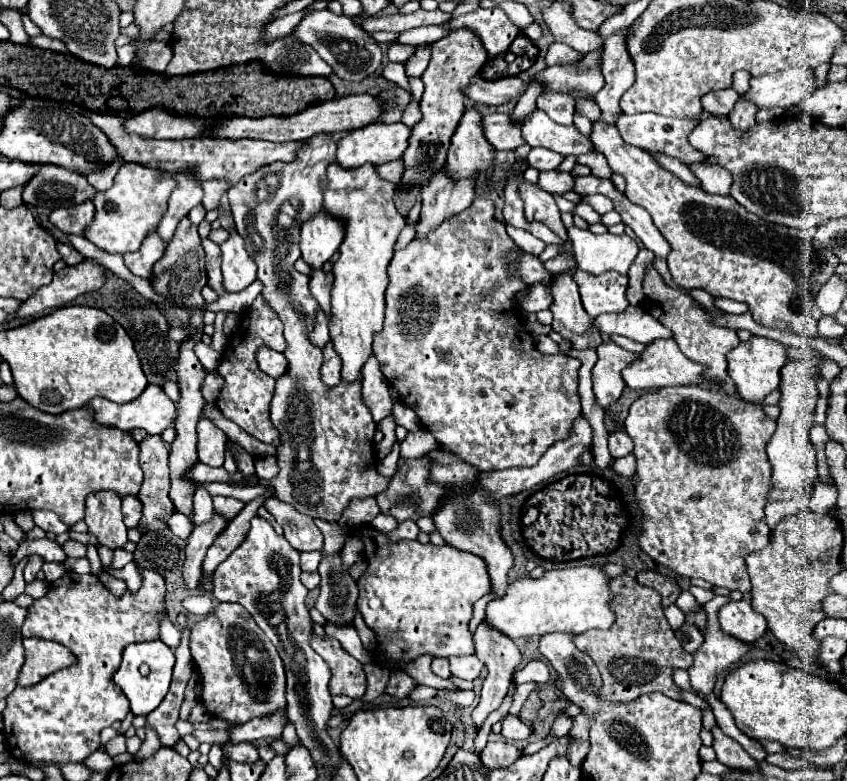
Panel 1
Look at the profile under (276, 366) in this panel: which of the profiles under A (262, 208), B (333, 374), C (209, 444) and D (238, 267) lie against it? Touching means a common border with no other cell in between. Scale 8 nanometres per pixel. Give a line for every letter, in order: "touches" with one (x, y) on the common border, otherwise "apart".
A: touches (287, 365)
B: apart
C: apart
D: apart

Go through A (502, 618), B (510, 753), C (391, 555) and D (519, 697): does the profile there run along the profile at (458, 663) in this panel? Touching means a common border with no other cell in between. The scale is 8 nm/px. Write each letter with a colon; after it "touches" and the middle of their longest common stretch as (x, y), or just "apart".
A: apart
B: apart
C: touches (460, 655)
D: apart

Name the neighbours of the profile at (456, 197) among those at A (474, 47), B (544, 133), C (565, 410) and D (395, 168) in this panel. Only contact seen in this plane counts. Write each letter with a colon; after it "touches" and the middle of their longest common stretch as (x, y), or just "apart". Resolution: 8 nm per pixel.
A: touches (431, 175)
B: apart
C: touches (446, 217)
D: apart

